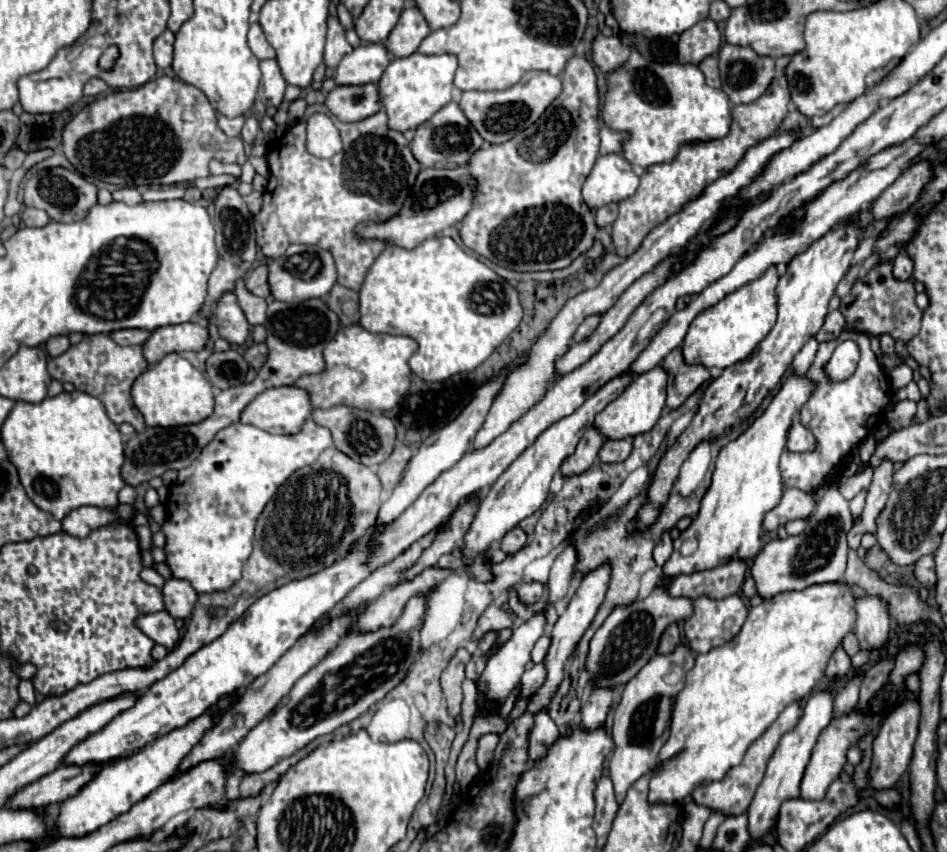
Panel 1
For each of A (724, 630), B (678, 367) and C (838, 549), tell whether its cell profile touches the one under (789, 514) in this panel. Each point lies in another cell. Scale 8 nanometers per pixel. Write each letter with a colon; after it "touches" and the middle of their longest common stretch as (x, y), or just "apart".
A: apart
B: apart
C: touches (813, 510)

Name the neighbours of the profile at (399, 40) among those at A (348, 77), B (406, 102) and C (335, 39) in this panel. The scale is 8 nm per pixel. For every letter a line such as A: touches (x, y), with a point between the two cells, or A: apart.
A: touches (387, 49)
B: touches (406, 55)
C: apart

